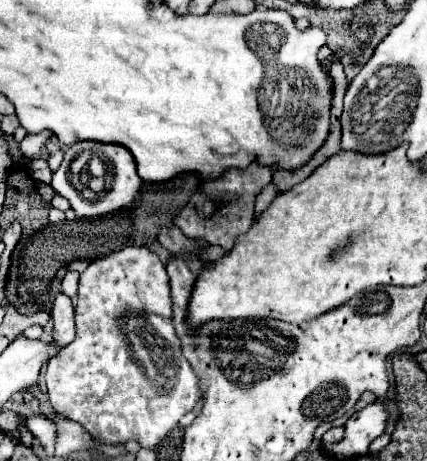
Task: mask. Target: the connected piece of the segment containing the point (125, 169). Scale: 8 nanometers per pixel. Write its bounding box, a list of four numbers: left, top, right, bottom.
[50,140,142,218]

